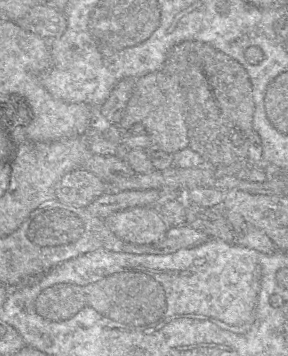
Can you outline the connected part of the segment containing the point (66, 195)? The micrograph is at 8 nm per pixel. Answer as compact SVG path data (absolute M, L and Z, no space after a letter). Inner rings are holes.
M83 168L66 173L55 187L55 199L67 205L86 207L108 191L108 183Z

